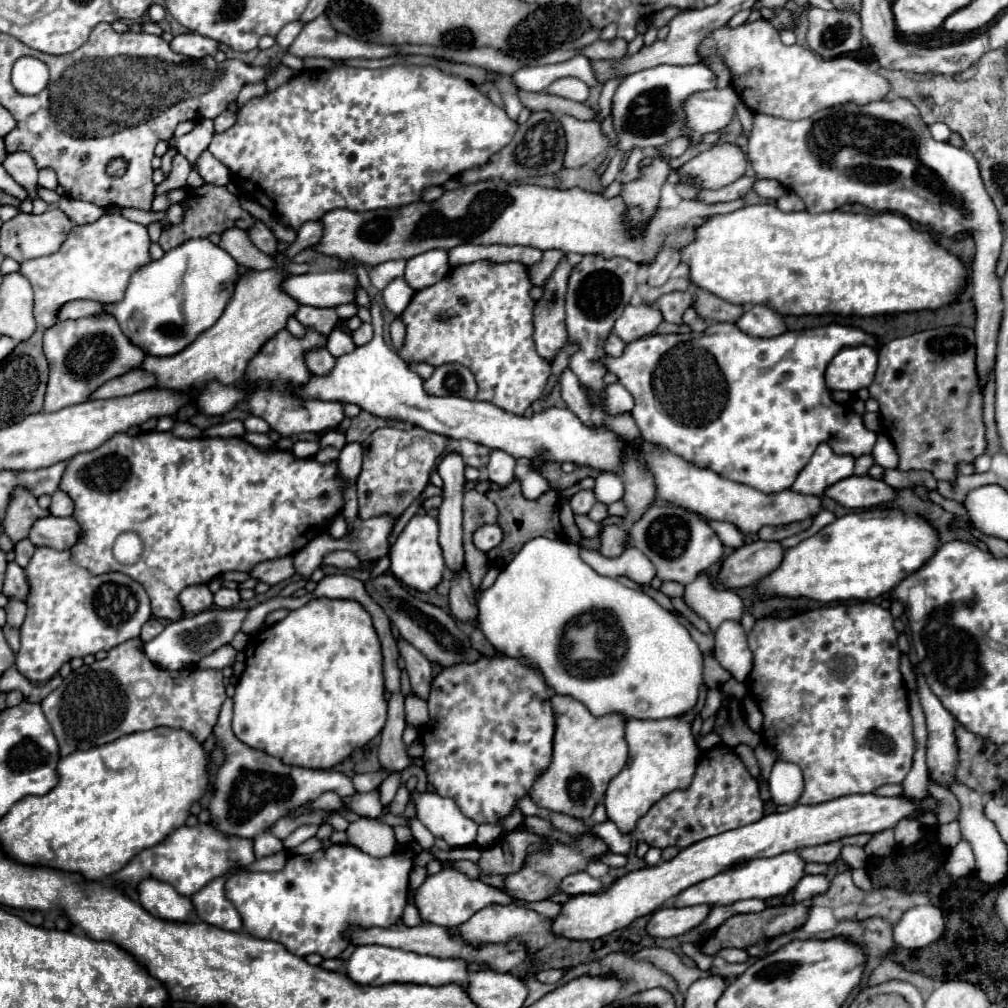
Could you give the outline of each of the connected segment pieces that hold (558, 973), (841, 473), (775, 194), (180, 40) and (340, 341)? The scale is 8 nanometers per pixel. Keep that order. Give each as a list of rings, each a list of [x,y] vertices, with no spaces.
[[[547,969],[547,971],[541,971],[537,973],[537,981],[541,983],[557,983],[569,969]]]
[[[819,445],[811,461],[797,475],[791,491],[823,497],[827,487],[853,475],[853,463],[855,459],[851,455],[835,455],[829,445]]]
[[[757,179],[751,189],[763,199],[779,199],[785,193],[783,187],[773,179]]]
[[[185,33],[185,35],[177,35],[171,41],[171,49],[175,53],[193,57],[193,59],[203,59],[203,57],[215,57],[219,51],[219,43],[211,37],[203,37],[197,33]]]
[[[333,329],[329,333],[329,339],[327,339],[327,351],[331,355],[335,355],[335,357],[341,357],[341,355],[353,353],[355,351],[355,343],[353,343],[349,333],[345,333],[341,329]]]

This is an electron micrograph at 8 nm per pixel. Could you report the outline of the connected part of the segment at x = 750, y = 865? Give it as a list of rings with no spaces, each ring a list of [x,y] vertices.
[[[787,851],[769,859],[753,859],[747,861],[739,867],[727,869],[723,873],[717,873],[711,879],[699,881],[691,885],[689,889],[681,891],[673,899],[673,907],[693,907],[693,905],[731,905],[735,901],[743,899],[773,899],[773,897],[783,897],[787,895],[801,879],[805,877],[805,861],[797,851]]]

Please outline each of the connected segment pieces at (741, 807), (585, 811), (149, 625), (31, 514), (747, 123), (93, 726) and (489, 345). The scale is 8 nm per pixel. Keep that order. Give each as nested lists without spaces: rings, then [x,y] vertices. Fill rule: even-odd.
[[[719,743],[701,753],[697,773],[687,789],[669,793],[639,819],[633,837],[637,841],[645,841],[649,847],[665,849],[669,845],[677,845],[685,849],[711,835],[759,821],[759,817],[763,817],[763,801],[759,797],[757,779],[747,773],[743,761],[739,761],[731,747]]]
[[[553,695],[551,703],[557,715],[553,759],[529,795],[541,809],[565,813],[575,819],[589,819],[603,801],[609,781],[627,763],[627,743],[623,739],[625,721],[619,715],[593,717],[583,703],[565,695]]]
[[[149,619],[149,621],[143,625],[143,629],[141,629],[141,639],[143,639],[143,641],[149,641],[151,637],[159,635],[161,631],[163,631],[163,625],[161,625],[157,619]]]
[[[15,489],[15,497],[11,497],[11,505],[7,507],[7,515],[3,519],[3,531],[13,543],[17,543],[25,539],[31,525],[45,515],[49,515],[49,511],[43,511],[31,493],[25,489]]]
[[[739,101],[739,105],[737,105],[737,117],[739,117],[741,125],[743,125],[743,131],[745,131],[745,133],[751,131],[751,119],[753,119],[753,113],[751,113],[751,109],[749,109],[743,101]]]
[[[135,637],[113,647],[105,659],[71,671],[63,679],[63,683],[41,701],[43,713],[59,743],[61,757],[77,749],[91,749],[101,743],[111,743],[123,735],[149,731],[155,727],[185,729],[199,743],[203,743],[211,735],[219,709],[225,701],[223,673],[213,669],[203,671],[197,667],[187,667],[181,671],[159,669],[157,665],[147,661],[141,645],[143,641]],[[141,681],[149,681],[149,685],[153,687],[147,697],[139,697],[135,693],[135,685]]]
[[[485,259],[453,267],[439,283],[417,291],[407,309],[399,315],[405,325],[405,341],[403,347],[397,349],[397,355],[409,365],[429,363],[433,367],[441,367],[445,363],[461,363],[475,375],[481,401],[493,403],[507,413],[523,415],[525,409],[541,397],[551,375],[551,361],[537,353],[533,341],[535,301],[529,295],[531,287],[529,267],[523,263],[491,263]]]

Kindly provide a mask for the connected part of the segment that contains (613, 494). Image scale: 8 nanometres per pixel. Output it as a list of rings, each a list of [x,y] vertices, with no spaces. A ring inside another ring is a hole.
[[[605,471],[601,473],[597,479],[595,479],[595,497],[599,503],[615,503],[623,497],[623,481],[617,473],[611,473],[611,471]]]

